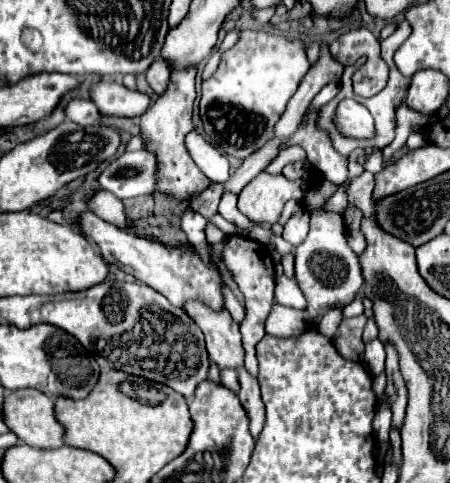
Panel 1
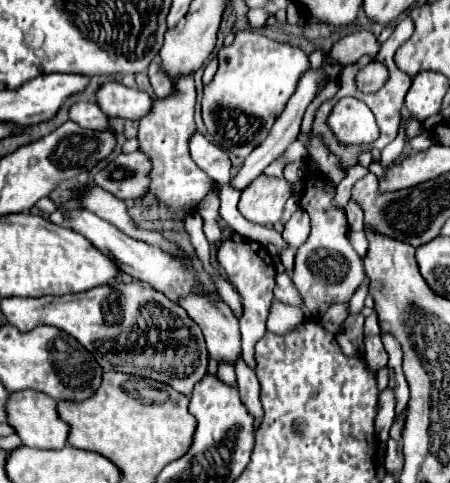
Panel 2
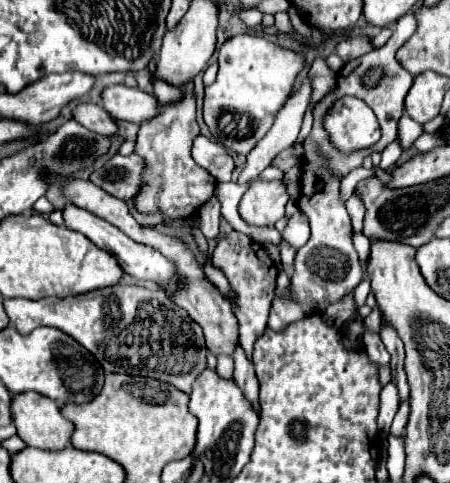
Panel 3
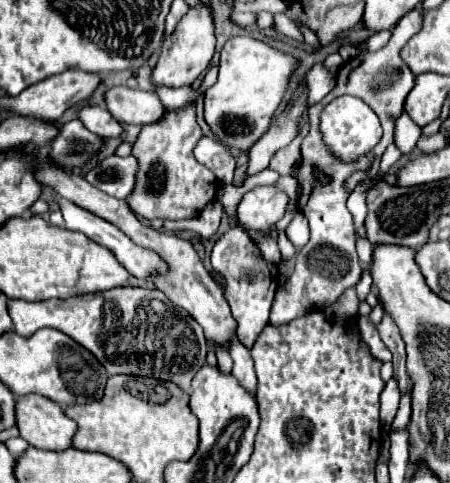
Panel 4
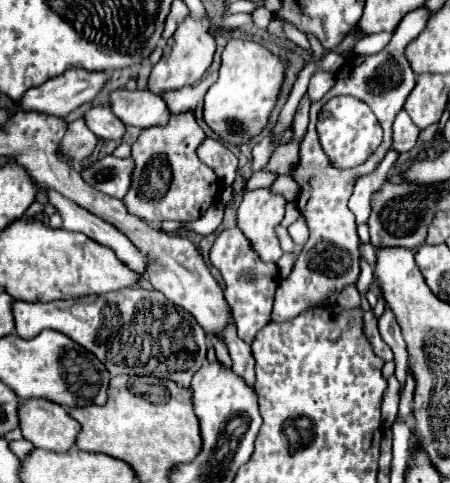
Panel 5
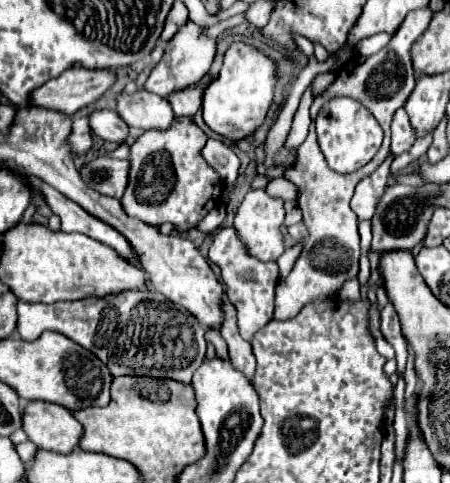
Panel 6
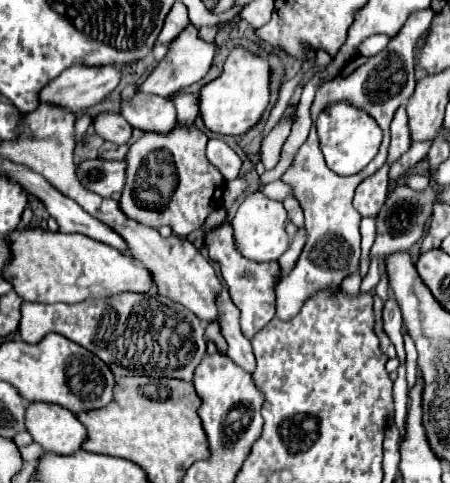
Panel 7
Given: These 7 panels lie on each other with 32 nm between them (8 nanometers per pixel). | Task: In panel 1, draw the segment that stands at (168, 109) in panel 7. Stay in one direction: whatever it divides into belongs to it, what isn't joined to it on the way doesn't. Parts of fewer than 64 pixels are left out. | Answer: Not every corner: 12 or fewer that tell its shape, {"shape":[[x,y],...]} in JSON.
{"shape":[[110,80],[92,86],[102,114],[142,116],[146,94]]}

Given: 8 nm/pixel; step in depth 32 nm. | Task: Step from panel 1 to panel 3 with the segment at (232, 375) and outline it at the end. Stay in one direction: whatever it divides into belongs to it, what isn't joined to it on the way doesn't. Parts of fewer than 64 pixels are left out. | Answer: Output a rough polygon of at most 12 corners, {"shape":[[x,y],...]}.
{"shape":[[218,356],[216,370],[222,378],[232,378],[232,358]]}

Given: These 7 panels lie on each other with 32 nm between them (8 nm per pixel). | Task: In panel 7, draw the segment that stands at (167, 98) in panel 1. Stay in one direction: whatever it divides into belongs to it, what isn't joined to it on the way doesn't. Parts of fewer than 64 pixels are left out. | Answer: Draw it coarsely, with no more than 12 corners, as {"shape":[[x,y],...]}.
{"shape":[[198,128],[144,134],[120,210],[180,238],[220,206]]}

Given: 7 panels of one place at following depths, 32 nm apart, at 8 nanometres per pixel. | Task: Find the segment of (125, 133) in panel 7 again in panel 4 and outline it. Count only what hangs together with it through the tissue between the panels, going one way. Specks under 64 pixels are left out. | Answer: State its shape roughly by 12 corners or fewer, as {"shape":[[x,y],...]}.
{"shape":[[86,106],[78,118],[104,140],[120,138],[122,124],[104,106]]}

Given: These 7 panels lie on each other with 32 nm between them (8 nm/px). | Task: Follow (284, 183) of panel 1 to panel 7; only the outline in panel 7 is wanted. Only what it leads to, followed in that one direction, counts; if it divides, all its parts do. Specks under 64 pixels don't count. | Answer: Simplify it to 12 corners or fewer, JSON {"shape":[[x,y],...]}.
{"shape":[[252,192],[232,228],[248,260],[278,260],[290,246],[282,202]]}

